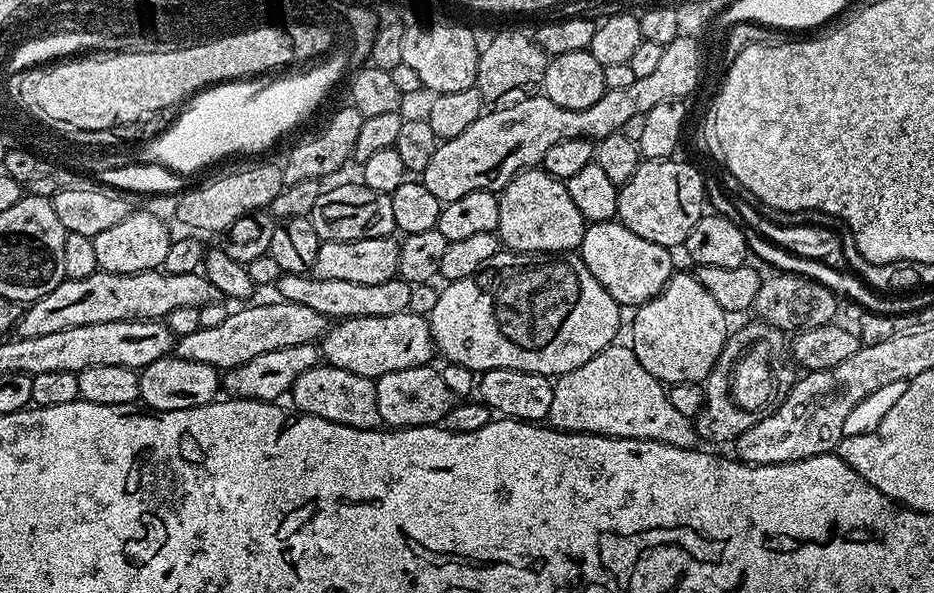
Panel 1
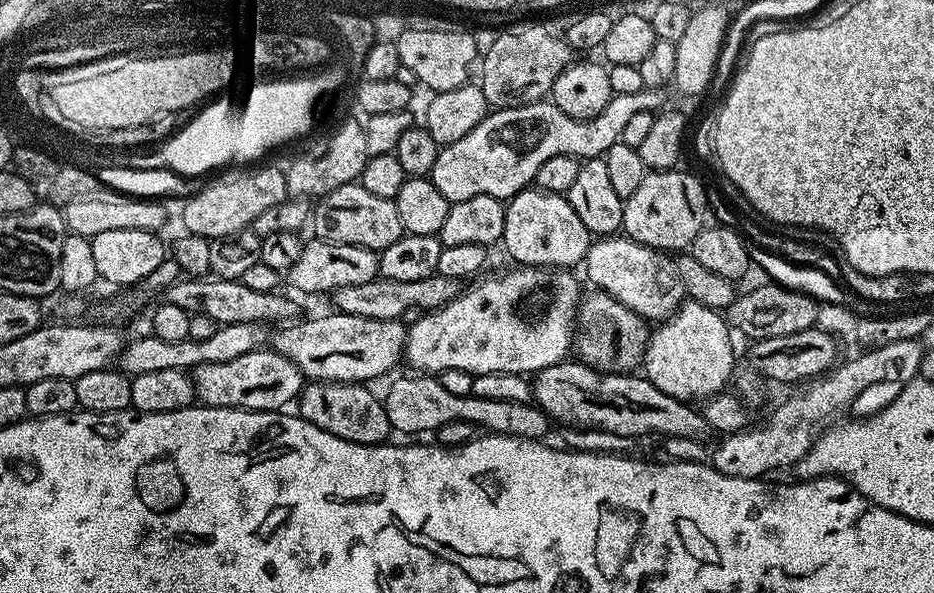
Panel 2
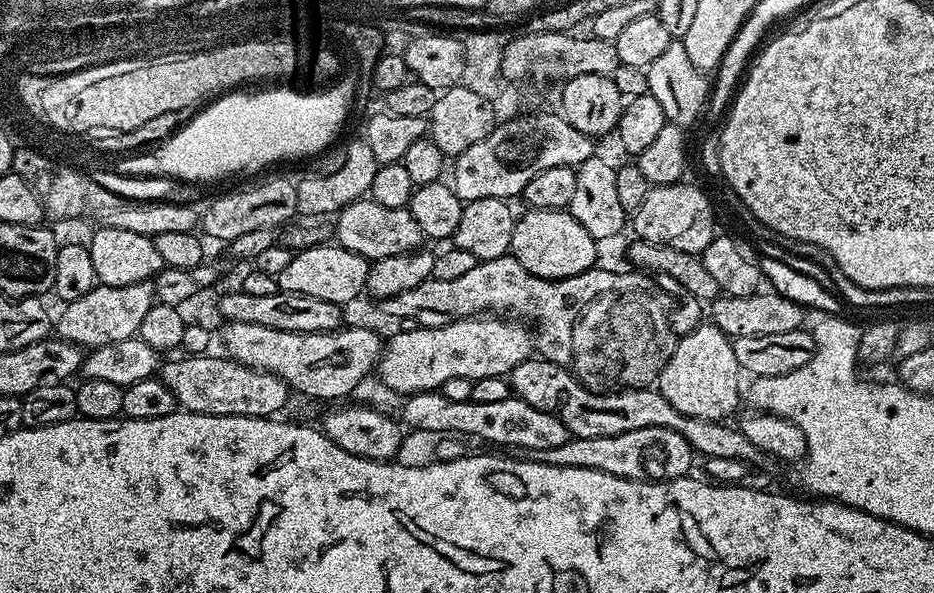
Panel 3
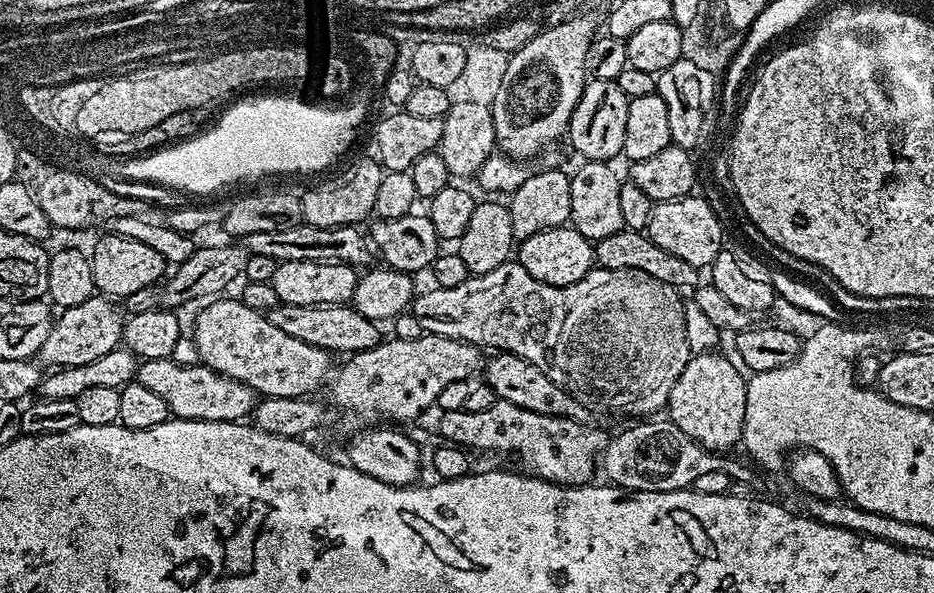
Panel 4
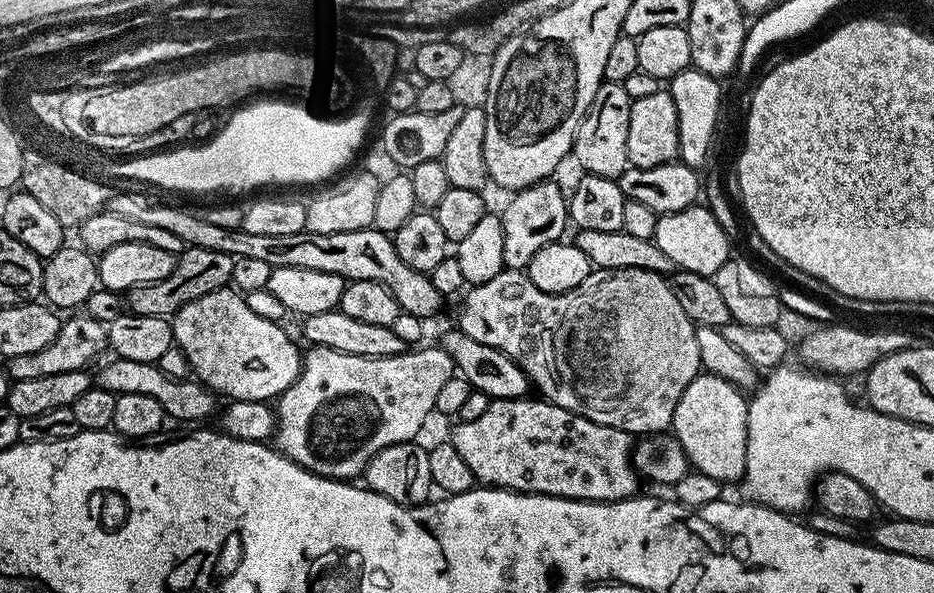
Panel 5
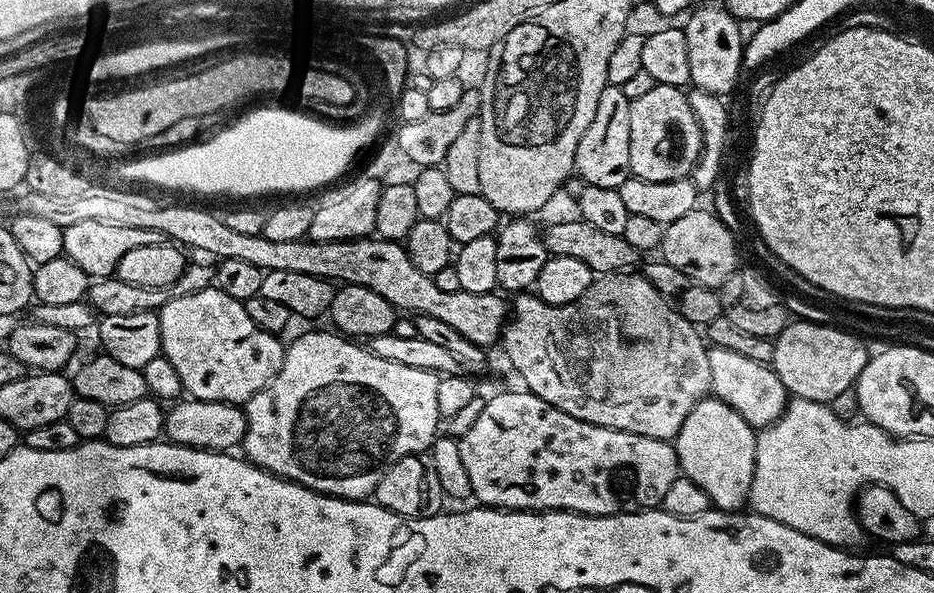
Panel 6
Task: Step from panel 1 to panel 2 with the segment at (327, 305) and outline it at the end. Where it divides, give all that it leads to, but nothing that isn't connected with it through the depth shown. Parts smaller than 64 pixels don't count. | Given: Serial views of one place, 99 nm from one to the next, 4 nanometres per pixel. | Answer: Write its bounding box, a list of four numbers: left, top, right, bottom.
[331,275,462,320]

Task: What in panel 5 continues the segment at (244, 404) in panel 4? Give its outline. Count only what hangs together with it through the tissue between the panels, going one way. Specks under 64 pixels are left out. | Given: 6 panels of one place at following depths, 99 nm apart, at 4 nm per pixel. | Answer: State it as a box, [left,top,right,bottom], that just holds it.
[95,358,218,422]

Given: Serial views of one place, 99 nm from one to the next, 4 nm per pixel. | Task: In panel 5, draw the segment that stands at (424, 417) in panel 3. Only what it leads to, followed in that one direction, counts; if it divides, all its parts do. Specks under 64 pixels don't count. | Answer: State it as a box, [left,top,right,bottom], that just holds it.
[450,398,642,502]

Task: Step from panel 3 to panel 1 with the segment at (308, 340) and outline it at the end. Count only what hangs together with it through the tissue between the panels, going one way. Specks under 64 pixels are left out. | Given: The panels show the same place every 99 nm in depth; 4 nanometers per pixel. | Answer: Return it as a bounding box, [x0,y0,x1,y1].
[318,311,434,378]

